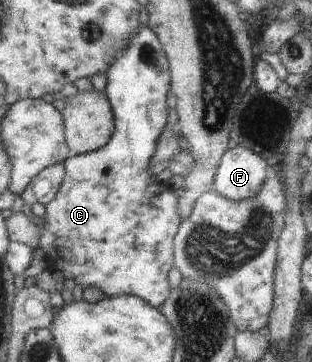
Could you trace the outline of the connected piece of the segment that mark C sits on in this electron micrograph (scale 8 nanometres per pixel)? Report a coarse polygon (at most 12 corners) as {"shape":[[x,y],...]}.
{"shape":[[171,63],[107,75],[110,143],[65,161],[39,245],[106,297],[170,297],[179,199],[151,161]]}

